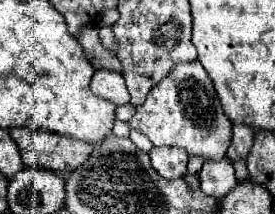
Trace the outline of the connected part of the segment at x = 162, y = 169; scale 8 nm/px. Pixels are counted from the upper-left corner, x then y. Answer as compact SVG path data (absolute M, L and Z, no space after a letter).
M154 147L150 151L152 167L164 177L164 179L178 179L186 175L186 163L188 155L186 151L178 147Z

